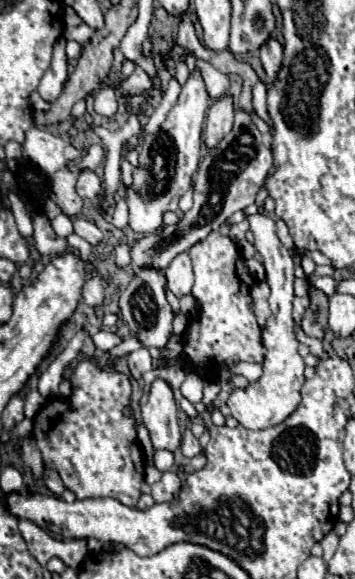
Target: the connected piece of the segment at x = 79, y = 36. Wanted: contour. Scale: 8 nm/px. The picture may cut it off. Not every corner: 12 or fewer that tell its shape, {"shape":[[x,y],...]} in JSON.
{"shape":[[88,25],[66,27],[64,37],[86,43],[94,29]]}

